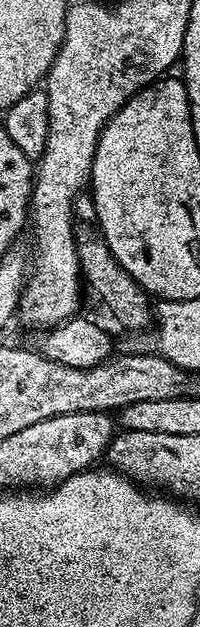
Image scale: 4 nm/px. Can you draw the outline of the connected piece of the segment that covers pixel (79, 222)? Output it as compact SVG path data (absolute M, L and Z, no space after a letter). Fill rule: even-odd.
M82 196L73 203L73 235L79 252L81 274L86 283L93 285L95 293L101 297L101 302L113 313L113 318L121 326L129 330L141 330L151 322L151 298L137 281L129 275L115 260L107 240L94 225L92 197ZM90 222L90 223L89 223ZM150 302L150 306L149 306ZM149 322L149 323L148 323Z

